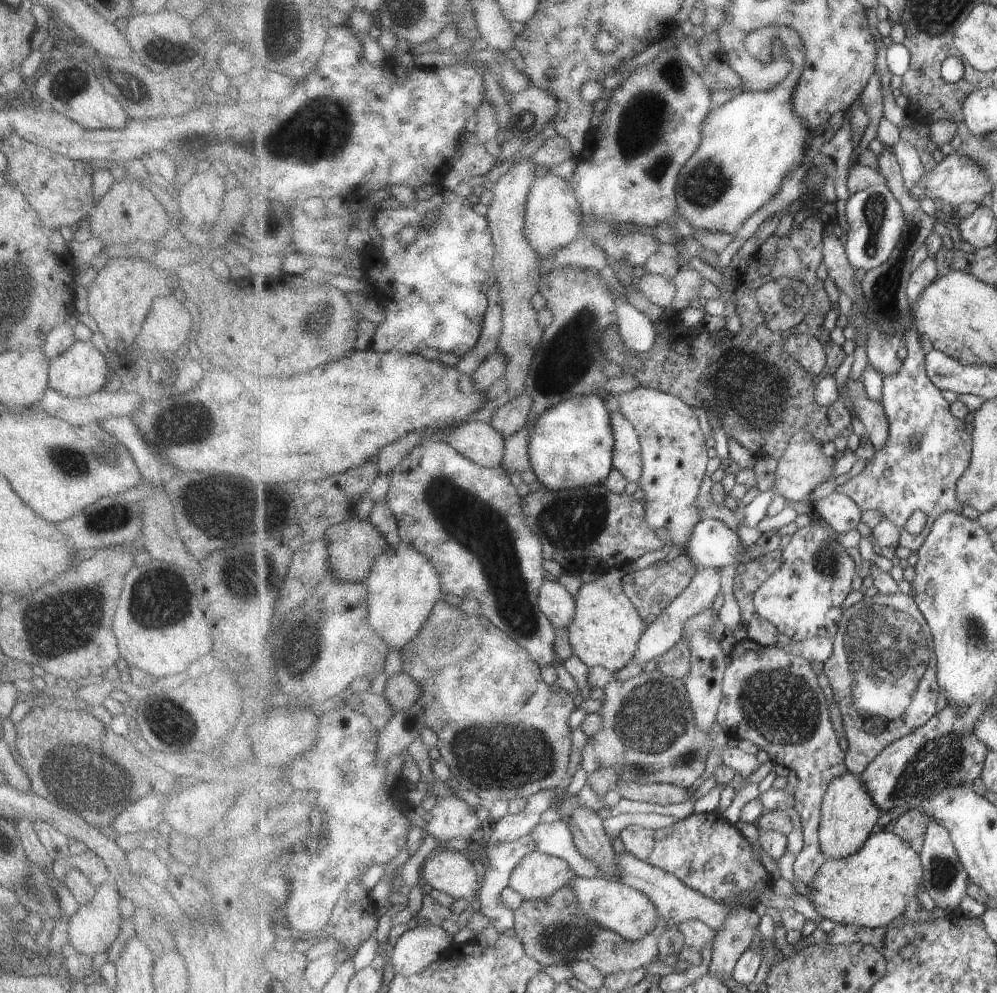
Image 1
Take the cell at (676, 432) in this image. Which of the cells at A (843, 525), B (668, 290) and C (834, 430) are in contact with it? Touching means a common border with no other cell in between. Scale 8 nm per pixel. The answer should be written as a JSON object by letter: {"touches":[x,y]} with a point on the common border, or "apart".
{"A":"apart","B":"apart","C":{"touches":[670,393]}}

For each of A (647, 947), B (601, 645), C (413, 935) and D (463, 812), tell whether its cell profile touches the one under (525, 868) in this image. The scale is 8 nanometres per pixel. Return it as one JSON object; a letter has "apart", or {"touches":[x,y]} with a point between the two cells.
{"A":{"touches":[545,897]},"B":"apart","C":"apart","D":"apart"}

